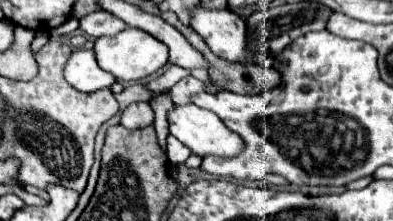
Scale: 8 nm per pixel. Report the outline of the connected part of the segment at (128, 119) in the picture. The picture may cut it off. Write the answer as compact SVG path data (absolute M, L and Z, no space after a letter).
M139 101L139 103L131 103L123 115L121 115L121 125L127 127L127 129L141 129L141 127L147 127L151 125L155 119L155 113L151 109L149 103L145 101Z

